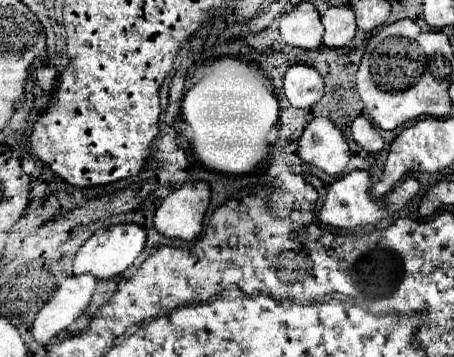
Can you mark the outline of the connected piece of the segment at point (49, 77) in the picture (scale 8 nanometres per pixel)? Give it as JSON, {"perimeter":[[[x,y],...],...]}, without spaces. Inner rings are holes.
{"perimeter":[[[51,63],[49,65],[37,65],[35,75],[37,75],[37,81],[39,81],[43,91],[47,91],[47,93],[53,91],[53,87],[55,87],[55,73],[57,73],[57,69]]]}

